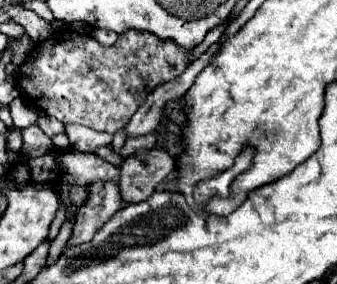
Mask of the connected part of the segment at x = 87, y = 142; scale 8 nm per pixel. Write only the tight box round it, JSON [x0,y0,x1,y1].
[66,126,112,152]

